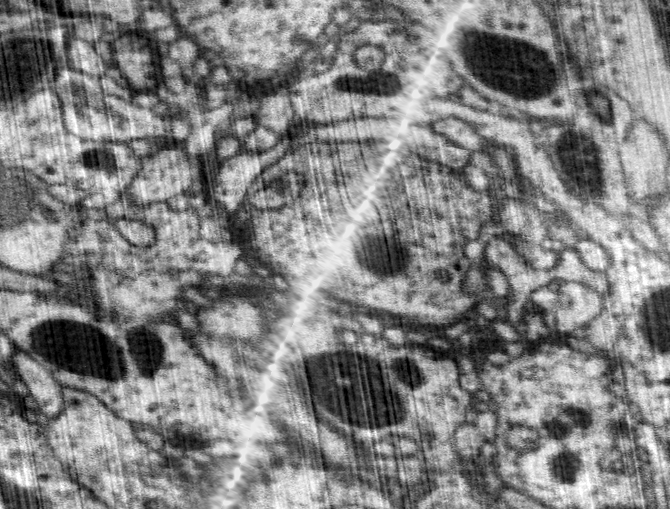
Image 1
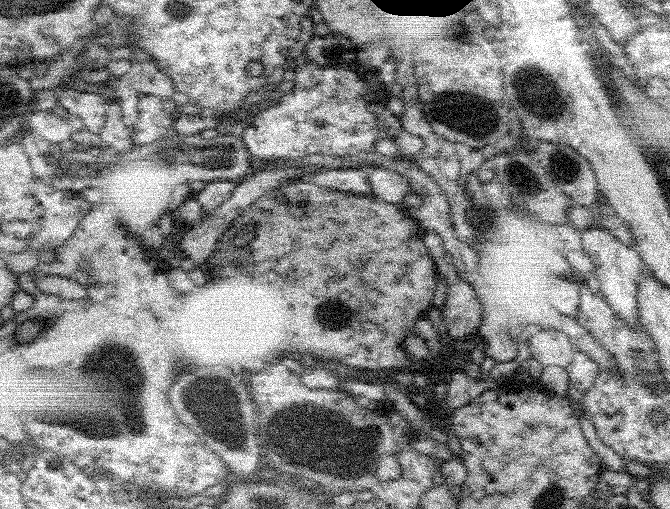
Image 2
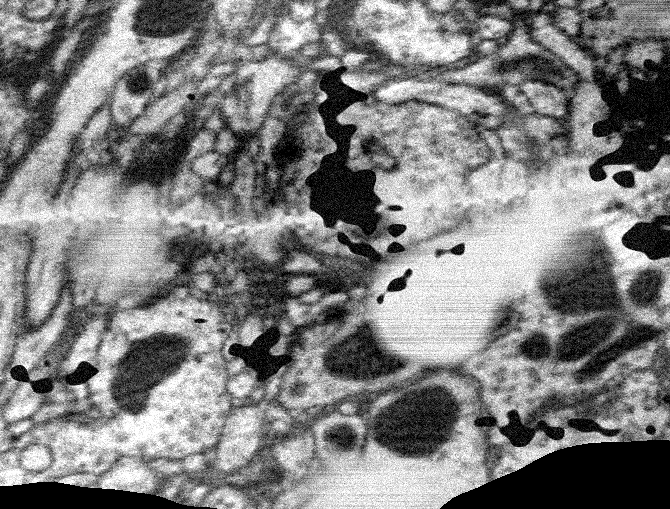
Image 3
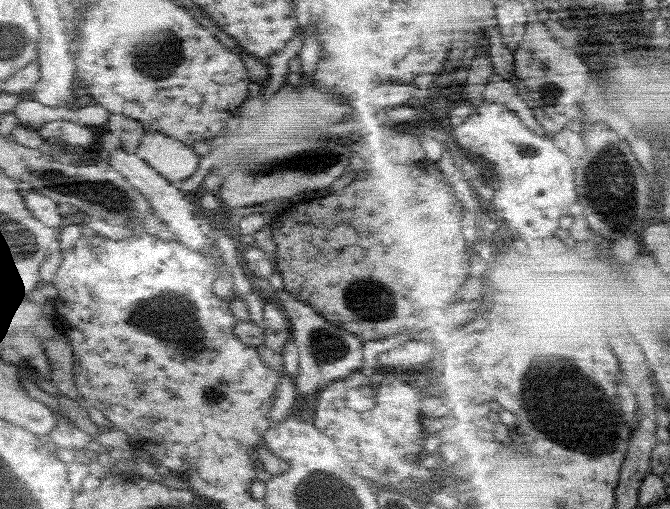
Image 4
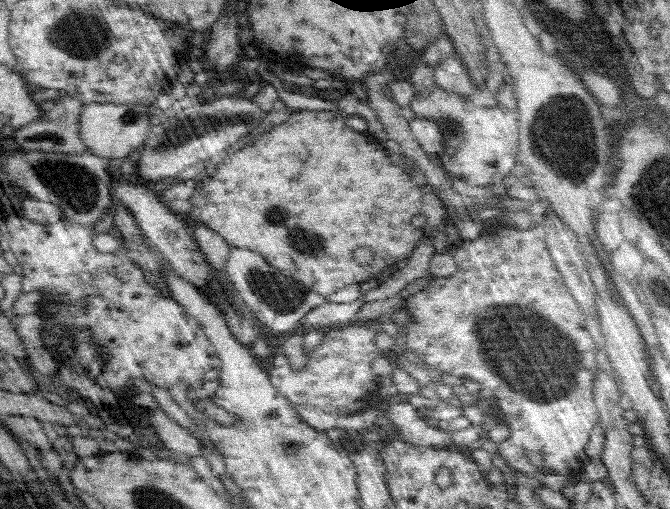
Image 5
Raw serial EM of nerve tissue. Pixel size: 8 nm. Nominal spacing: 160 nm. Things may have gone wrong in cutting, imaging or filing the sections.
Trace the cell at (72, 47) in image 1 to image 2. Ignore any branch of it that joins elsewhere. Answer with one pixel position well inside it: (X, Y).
(47, 126)

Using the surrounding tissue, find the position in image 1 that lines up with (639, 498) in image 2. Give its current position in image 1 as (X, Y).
(669, 452)

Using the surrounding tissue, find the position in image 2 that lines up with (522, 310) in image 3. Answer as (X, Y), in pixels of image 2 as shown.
(166, 392)

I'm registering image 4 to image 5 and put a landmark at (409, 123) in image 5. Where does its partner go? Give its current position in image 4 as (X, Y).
(463, 150)

